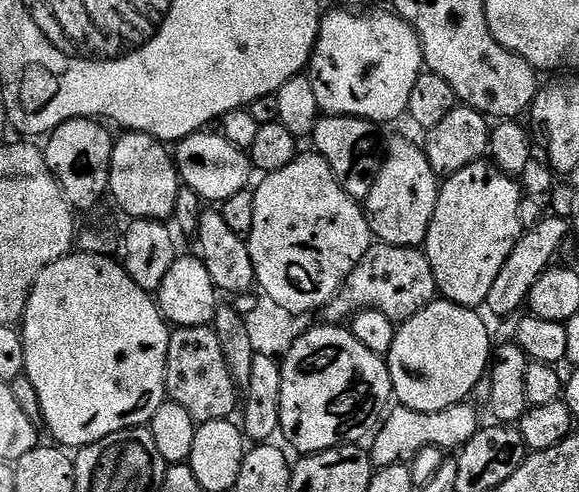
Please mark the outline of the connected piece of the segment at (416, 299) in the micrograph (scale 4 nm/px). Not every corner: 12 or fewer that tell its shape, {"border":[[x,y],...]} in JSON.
{"border":[[376,242],[321,315],[398,325],[435,302],[420,248]]}

